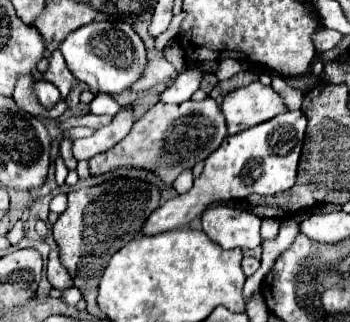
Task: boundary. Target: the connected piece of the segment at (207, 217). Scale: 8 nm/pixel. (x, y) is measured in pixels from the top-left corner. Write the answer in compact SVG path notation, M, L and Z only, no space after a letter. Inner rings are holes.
M210 208L202 214L202 230L222 248L256 248L262 242L260 218L240 208Z

